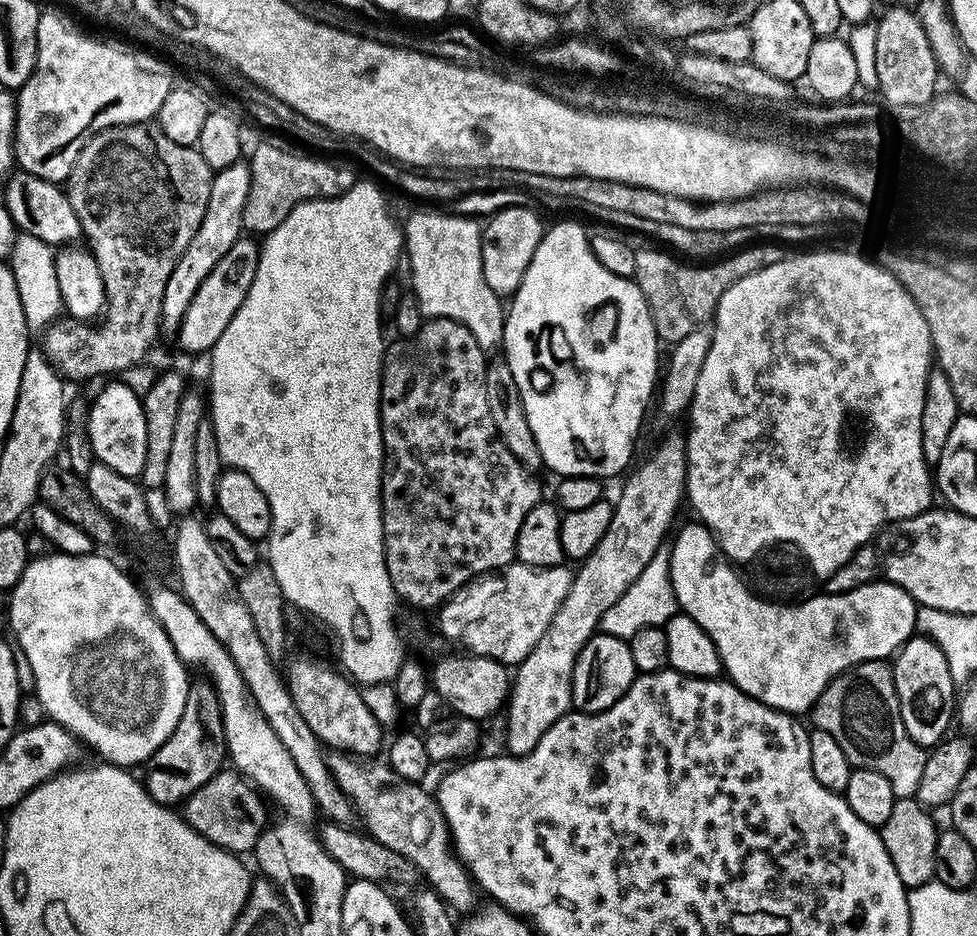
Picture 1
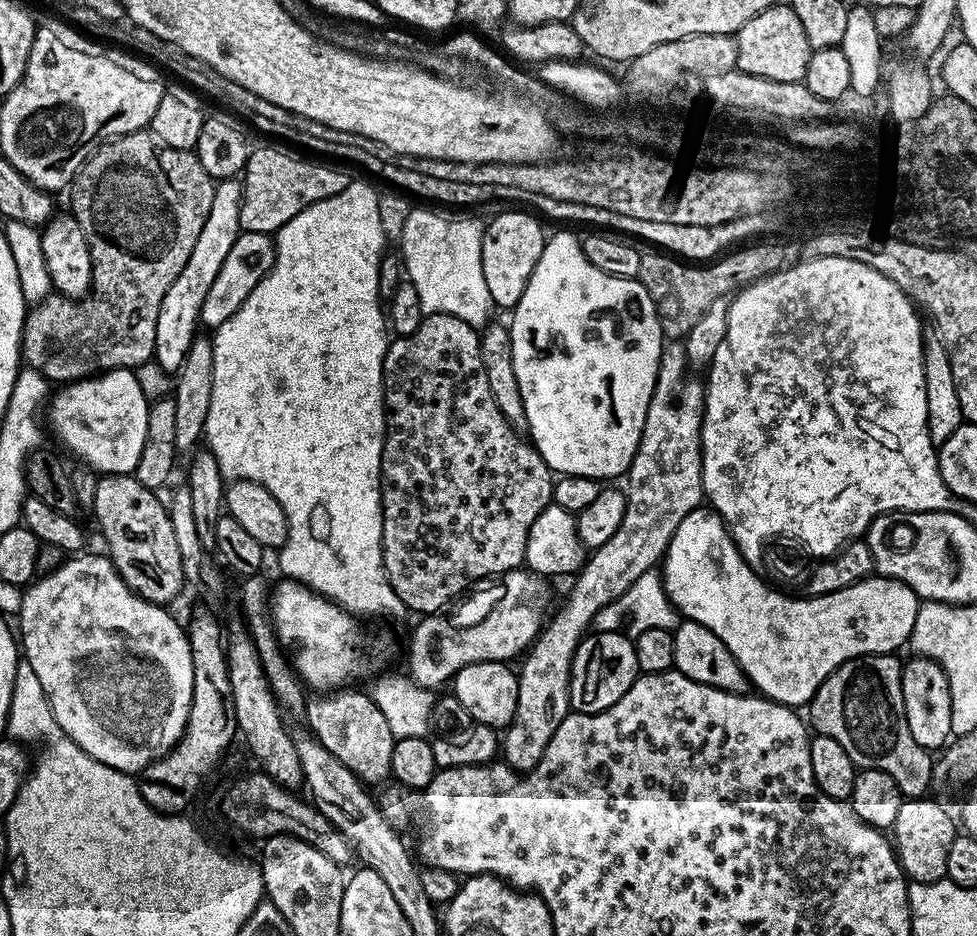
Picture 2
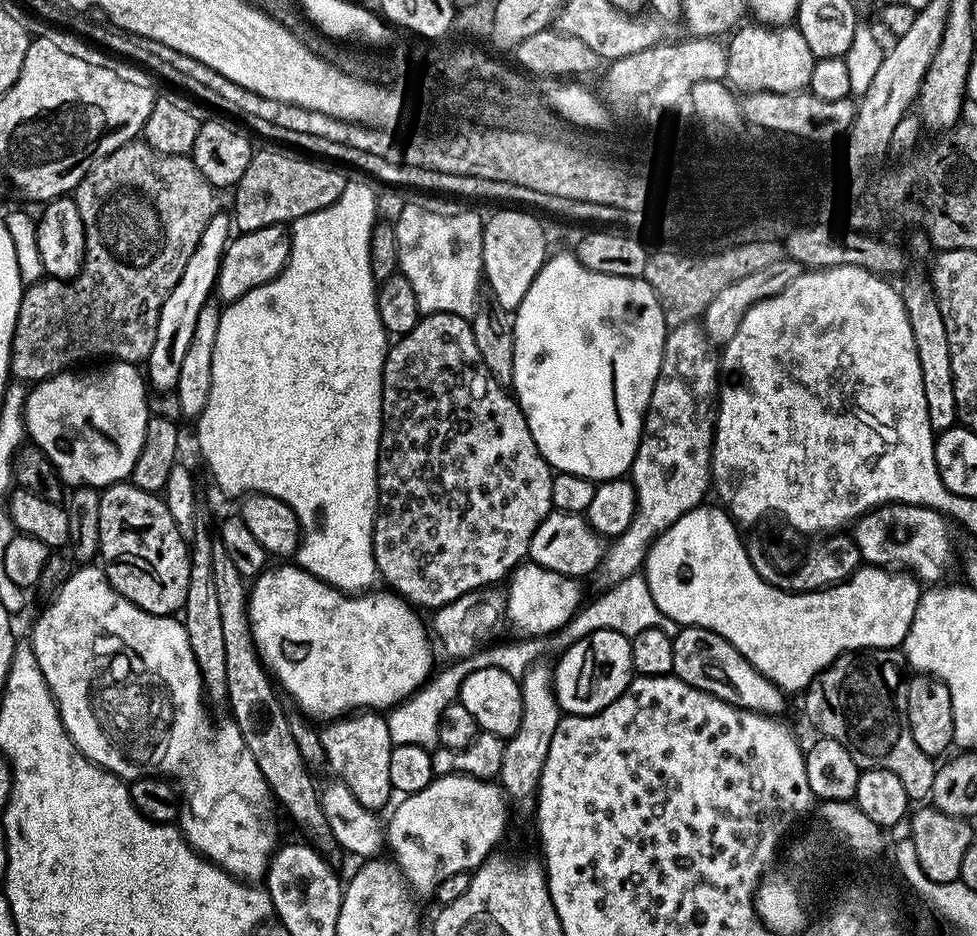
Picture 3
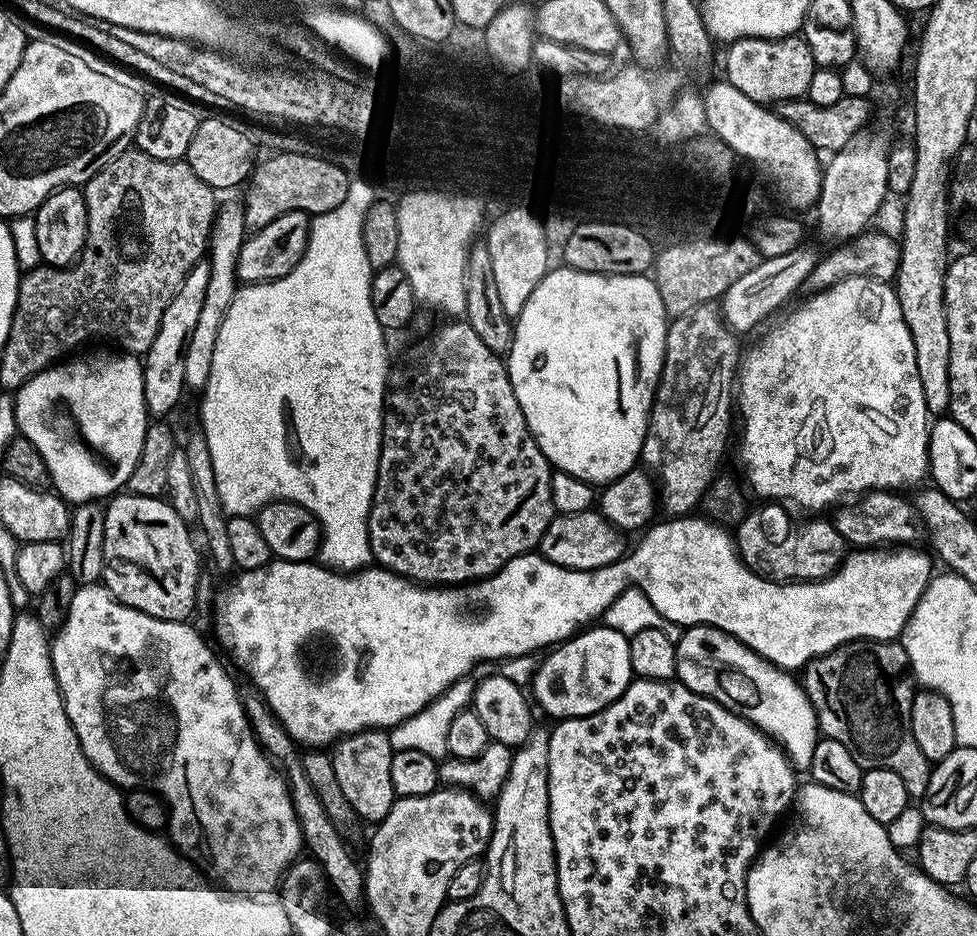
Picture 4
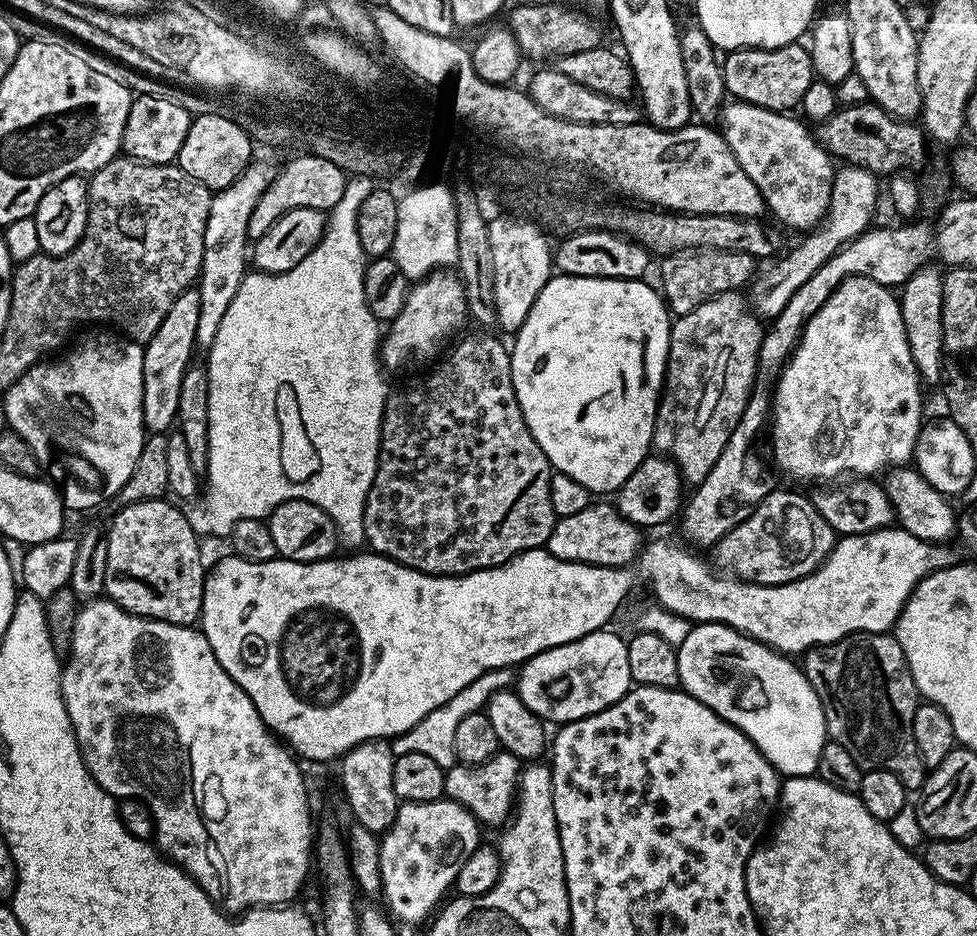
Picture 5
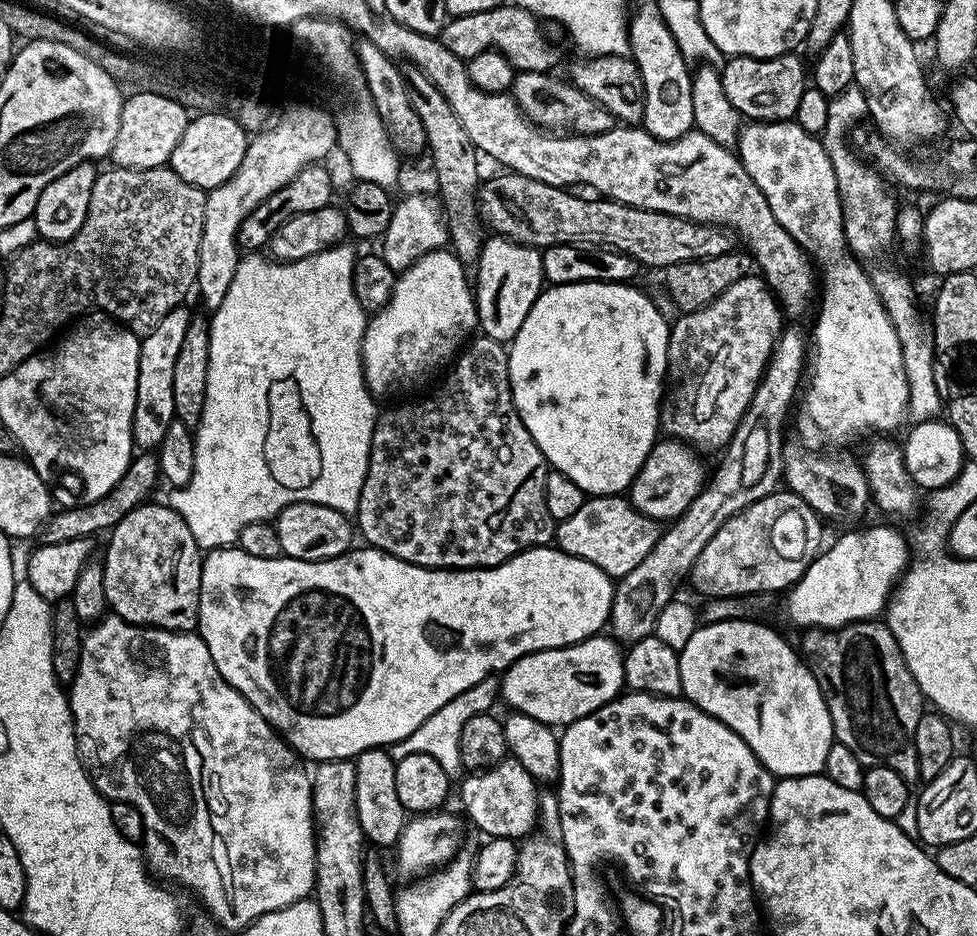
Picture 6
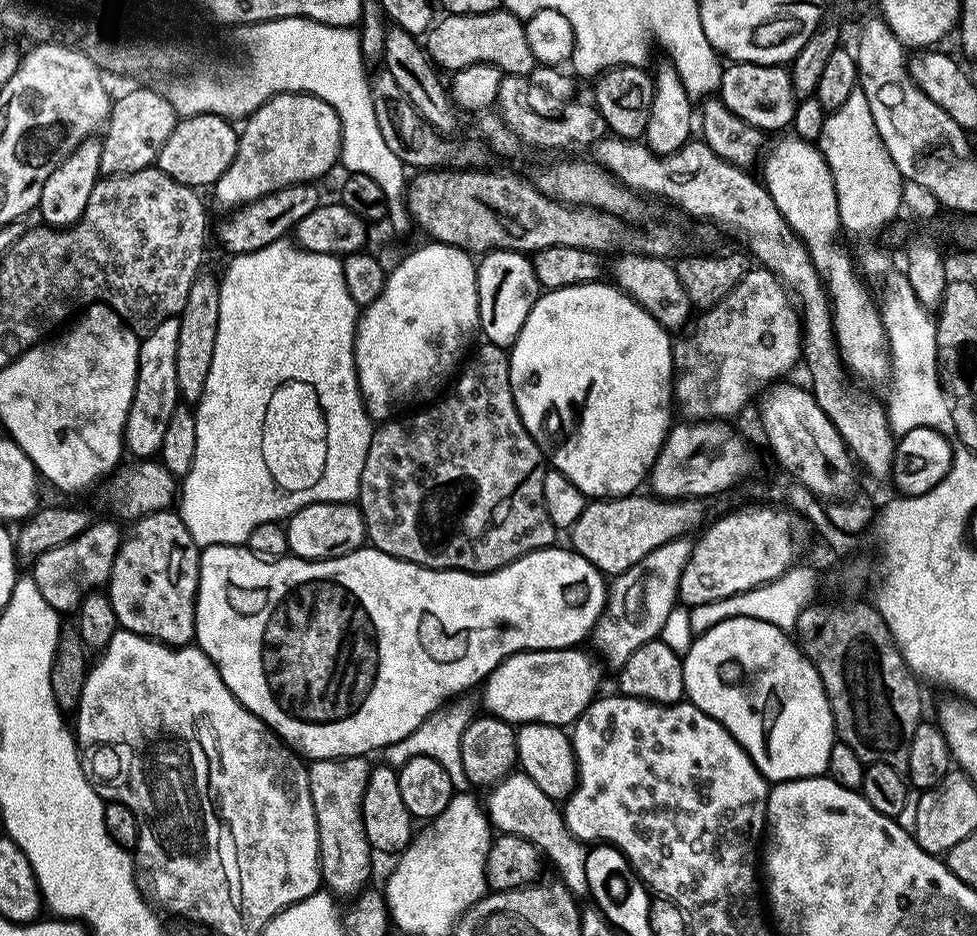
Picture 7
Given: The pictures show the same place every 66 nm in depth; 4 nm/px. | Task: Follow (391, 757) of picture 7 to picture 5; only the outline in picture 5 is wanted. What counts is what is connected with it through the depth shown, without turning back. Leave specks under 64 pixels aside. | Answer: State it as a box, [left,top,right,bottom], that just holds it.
[391,668,515,770]

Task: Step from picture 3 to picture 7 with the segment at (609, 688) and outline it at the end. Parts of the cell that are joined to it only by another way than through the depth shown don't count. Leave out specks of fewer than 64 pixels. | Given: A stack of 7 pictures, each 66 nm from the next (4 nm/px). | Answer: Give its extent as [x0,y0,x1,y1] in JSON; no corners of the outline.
[483,647,601,726]

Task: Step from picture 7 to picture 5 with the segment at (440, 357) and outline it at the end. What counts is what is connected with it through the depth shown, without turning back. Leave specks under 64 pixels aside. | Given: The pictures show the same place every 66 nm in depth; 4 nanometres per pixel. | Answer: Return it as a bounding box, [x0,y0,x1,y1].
[380,270,468,373]

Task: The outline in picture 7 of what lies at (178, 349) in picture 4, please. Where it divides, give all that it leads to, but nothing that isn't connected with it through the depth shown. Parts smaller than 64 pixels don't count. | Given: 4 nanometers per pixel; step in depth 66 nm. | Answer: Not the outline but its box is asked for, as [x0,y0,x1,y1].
[124,317,179,458]

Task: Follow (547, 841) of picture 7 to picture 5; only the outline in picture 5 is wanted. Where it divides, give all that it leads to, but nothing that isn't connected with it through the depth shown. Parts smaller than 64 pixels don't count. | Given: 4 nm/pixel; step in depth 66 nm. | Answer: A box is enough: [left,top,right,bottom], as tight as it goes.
[444,750,522,829]

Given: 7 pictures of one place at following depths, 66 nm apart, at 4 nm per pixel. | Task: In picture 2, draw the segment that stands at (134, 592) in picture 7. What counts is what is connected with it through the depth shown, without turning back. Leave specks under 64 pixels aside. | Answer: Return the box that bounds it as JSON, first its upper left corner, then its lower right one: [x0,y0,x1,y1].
[92,474,186,606]

